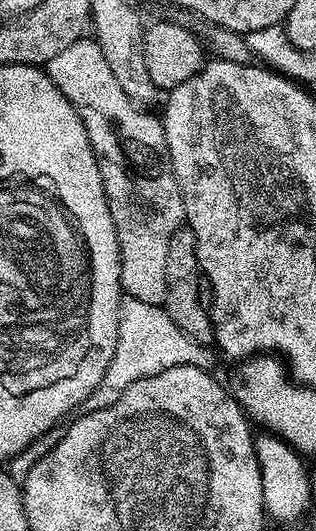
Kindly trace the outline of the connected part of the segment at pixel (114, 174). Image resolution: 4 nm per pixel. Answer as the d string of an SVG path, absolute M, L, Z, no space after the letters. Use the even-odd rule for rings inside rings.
M84 37L73 41L73 45L47 62L45 70L53 85L61 89L69 105L77 109L77 117L81 117L85 125L89 145L95 154L119 242L119 285L122 294L129 299L145 301L145 305L163 307L167 292L165 260L169 254L169 241L173 233L184 226L185 216L181 189L171 168L171 158L167 155L167 142L160 116L150 115L150 110L140 109L129 97L125 97L121 85L117 85L117 77L113 77L113 69L109 69L94 38Z

